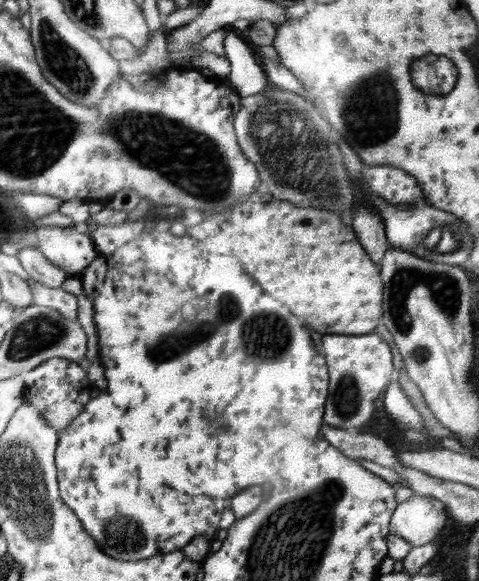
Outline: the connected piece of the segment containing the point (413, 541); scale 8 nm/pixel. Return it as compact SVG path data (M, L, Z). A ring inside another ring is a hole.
M413 494L392 513L389 534L403 538L413 547L422 546L436 538L446 518L447 508L440 500Z

